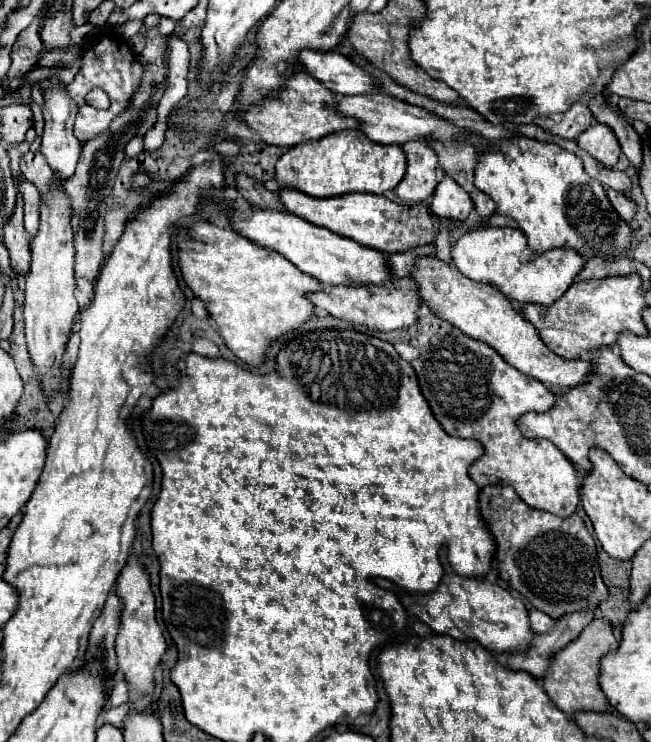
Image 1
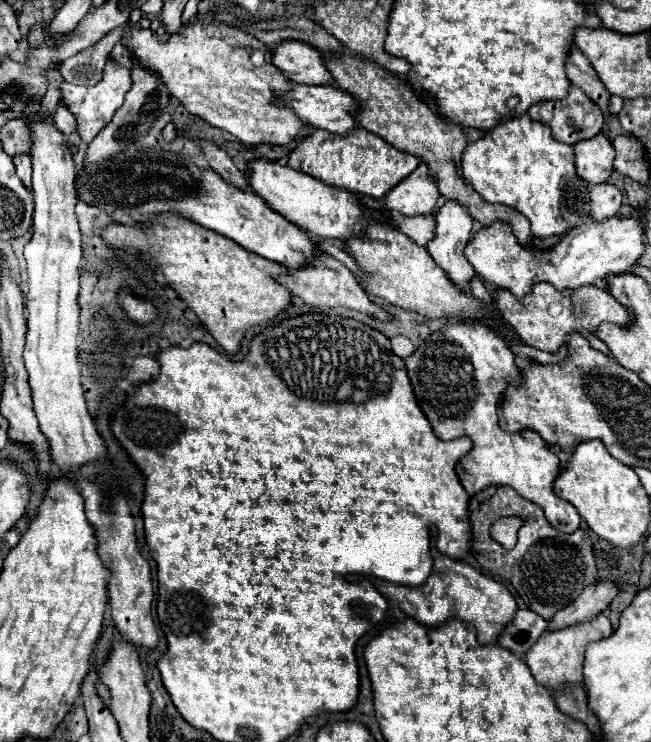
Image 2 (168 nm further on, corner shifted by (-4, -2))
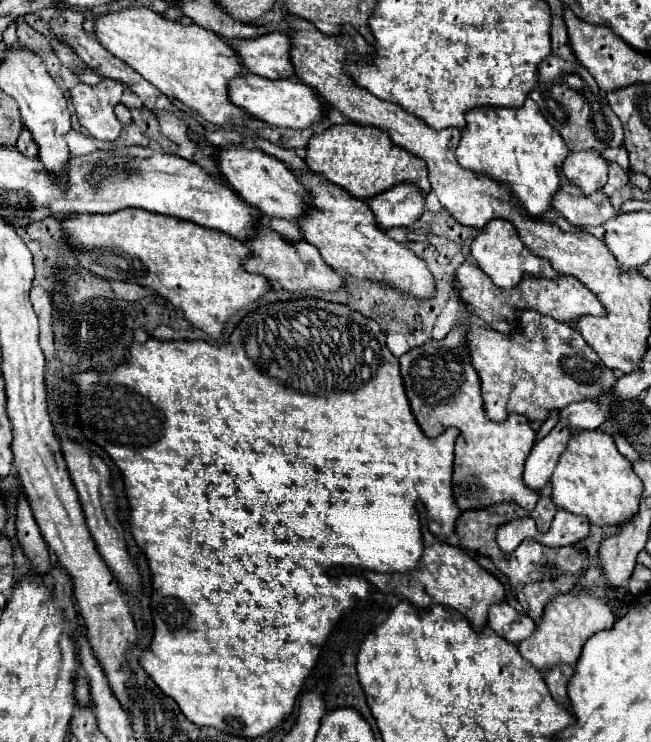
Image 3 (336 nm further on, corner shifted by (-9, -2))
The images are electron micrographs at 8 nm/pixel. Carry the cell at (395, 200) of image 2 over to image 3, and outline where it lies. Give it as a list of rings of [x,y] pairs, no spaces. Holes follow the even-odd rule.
[[[401,183],[389,191],[371,197],[369,207],[373,209],[377,223],[389,227],[411,227],[425,213],[425,195],[413,183]]]

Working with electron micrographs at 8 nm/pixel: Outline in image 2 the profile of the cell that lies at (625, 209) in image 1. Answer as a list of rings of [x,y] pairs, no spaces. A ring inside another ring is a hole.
[[[600,183],[600,185],[592,185],[592,189],[588,191],[588,199],[590,199],[590,211],[588,215],[594,221],[600,219],[608,219],[612,215],[620,213],[622,207],[622,193],[620,189],[616,189],[610,183]]]

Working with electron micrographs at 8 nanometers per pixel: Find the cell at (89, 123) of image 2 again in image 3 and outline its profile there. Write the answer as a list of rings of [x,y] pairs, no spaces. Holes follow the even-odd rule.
[[[103,79],[99,85],[75,85],[69,91],[81,127],[95,139],[113,141],[121,133],[121,123],[115,115],[115,105],[121,101],[123,83]]]

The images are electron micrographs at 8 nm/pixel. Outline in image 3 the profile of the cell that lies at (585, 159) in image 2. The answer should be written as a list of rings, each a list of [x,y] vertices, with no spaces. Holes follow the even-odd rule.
[[[579,151],[571,153],[563,163],[565,177],[583,189],[585,195],[599,191],[607,183],[609,163],[599,151]]]

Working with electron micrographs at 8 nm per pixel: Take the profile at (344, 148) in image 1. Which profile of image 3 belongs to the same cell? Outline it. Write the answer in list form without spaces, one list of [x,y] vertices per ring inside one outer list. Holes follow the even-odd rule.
[[[345,123],[333,125],[321,135],[313,135],[307,145],[305,163],[311,171],[325,175],[331,183],[343,187],[357,199],[369,199],[403,181],[417,183],[425,193],[431,191],[425,161],[395,145],[389,135],[377,127]]]

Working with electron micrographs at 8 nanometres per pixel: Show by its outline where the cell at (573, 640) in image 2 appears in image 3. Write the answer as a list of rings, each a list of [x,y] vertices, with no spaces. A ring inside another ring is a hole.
[[[571,591],[569,595],[561,595],[553,603],[549,603],[549,607],[545,607],[545,615],[537,623],[535,635],[525,639],[517,647],[521,657],[539,671],[547,671],[555,665],[575,665],[585,641],[597,631],[611,629],[613,623],[615,615],[599,597],[593,597],[593,593],[589,591]]]

